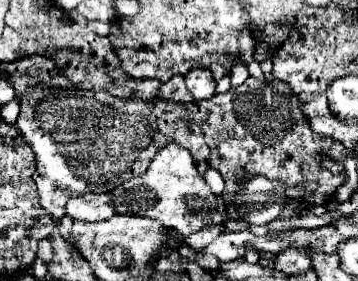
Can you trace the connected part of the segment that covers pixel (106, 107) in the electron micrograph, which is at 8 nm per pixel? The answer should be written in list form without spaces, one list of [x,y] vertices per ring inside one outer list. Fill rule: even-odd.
[[[173,77],[167,83],[161,85],[159,91],[161,101],[159,103],[147,103],[147,101],[137,101],[137,99],[119,99],[113,97],[105,91],[81,91],[81,89],[51,89],[51,87],[41,87],[35,85],[27,95],[19,95],[21,99],[21,115],[17,119],[17,127],[23,135],[23,139],[29,143],[29,147],[35,151],[37,157],[37,171],[33,175],[39,191],[39,203],[47,211],[47,215],[55,221],[59,227],[61,217],[65,217],[65,205],[69,199],[75,195],[85,195],[85,193],[109,193],[121,183],[139,177],[147,171],[151,159],[169,143],[177,143],[179,147],[185,147],[191,151],[193,161],[207,161],[209,159],[209,147],[203,139],[201,127],[197,123],[185,121],[185,107],[183,103],[193,101],[189,95],[183,77]],[[81,105],[89,107],[81,113]]]

